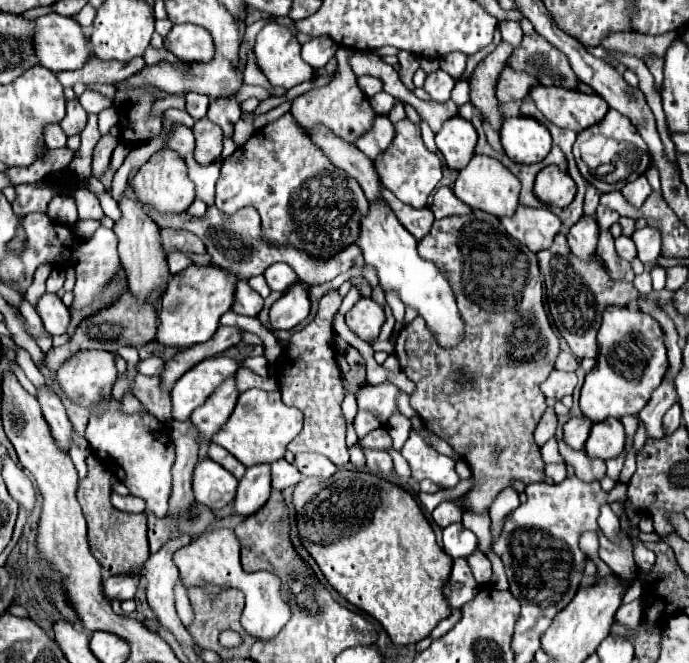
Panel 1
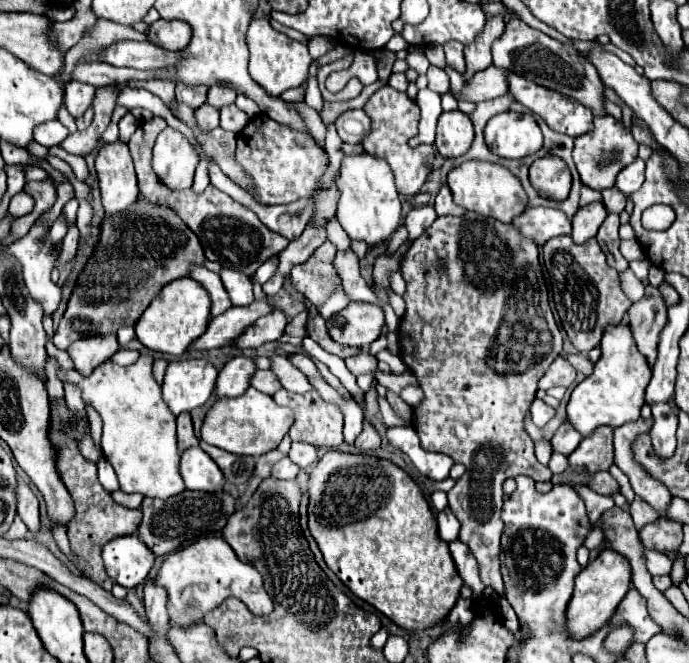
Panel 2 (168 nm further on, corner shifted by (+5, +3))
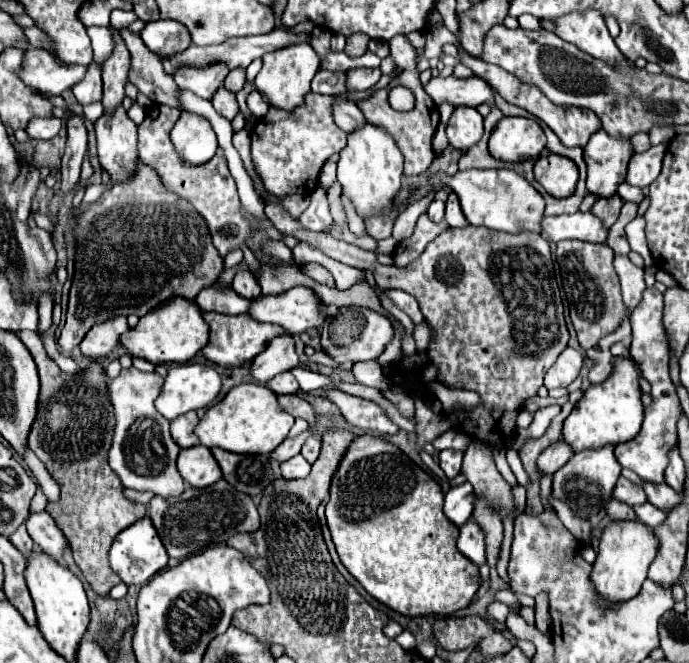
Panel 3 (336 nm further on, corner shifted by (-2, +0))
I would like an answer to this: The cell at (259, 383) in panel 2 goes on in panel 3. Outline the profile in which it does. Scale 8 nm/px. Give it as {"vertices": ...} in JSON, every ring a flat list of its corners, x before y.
{"vertices":[[282,372,278,376,274,376,270,382,270,390,276,394,296,394,298,392,298,382,290,372]]}

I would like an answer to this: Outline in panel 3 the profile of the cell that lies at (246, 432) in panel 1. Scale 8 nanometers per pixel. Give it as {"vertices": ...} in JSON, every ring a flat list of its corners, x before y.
{"vertices":[[244,382,208,408,196,426,196,436,208,448,218,446,236,454,270,454,288,436,292,424,294,418,278,406,276,394,270,388,258,382]]}

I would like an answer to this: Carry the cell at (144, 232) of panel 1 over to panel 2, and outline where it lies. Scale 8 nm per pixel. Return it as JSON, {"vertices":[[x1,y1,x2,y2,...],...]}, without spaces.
{"vertices":[[115,141,99,149,95,169,107,217,127,211,139,199,133,161,125,143]]}

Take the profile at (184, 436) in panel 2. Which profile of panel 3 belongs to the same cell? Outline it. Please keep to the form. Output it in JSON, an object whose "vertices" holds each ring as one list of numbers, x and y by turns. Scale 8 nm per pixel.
{"vertices":[[186,412,186,414,182,414,170,422,172,438,174,438,174,442,180,444,180,448,190,448,190,446,198,444,198,438,194,434,196,424,198,424,196,412]]}

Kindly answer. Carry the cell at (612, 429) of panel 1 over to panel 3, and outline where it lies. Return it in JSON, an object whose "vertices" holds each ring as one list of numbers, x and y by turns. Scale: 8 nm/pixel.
{"vertices":[[604,446,600,450,578,452,554,474,552,496,558,500,566,500,578,518,588,520,588,518,596,516,604,508,604,504,612,498,612,490,620,476,620,470,622,468,620,468,618,460,614,460,612,446]]}

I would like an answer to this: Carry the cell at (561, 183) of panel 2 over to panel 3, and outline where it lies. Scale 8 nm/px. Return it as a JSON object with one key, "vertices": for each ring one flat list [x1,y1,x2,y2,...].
{"vertices":[[544,152,534,162,534,178,554,198,566,198,574,194,578,182,578,168,570,158]]}

